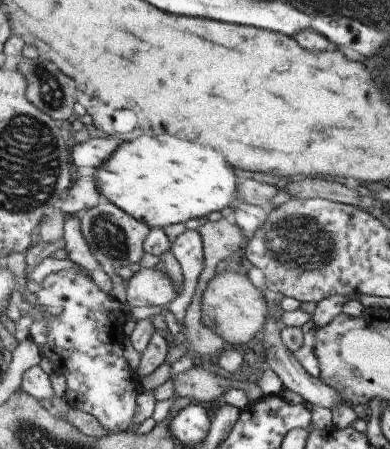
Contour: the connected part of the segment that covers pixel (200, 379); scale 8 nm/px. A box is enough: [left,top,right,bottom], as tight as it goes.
[170,366,231,405]

